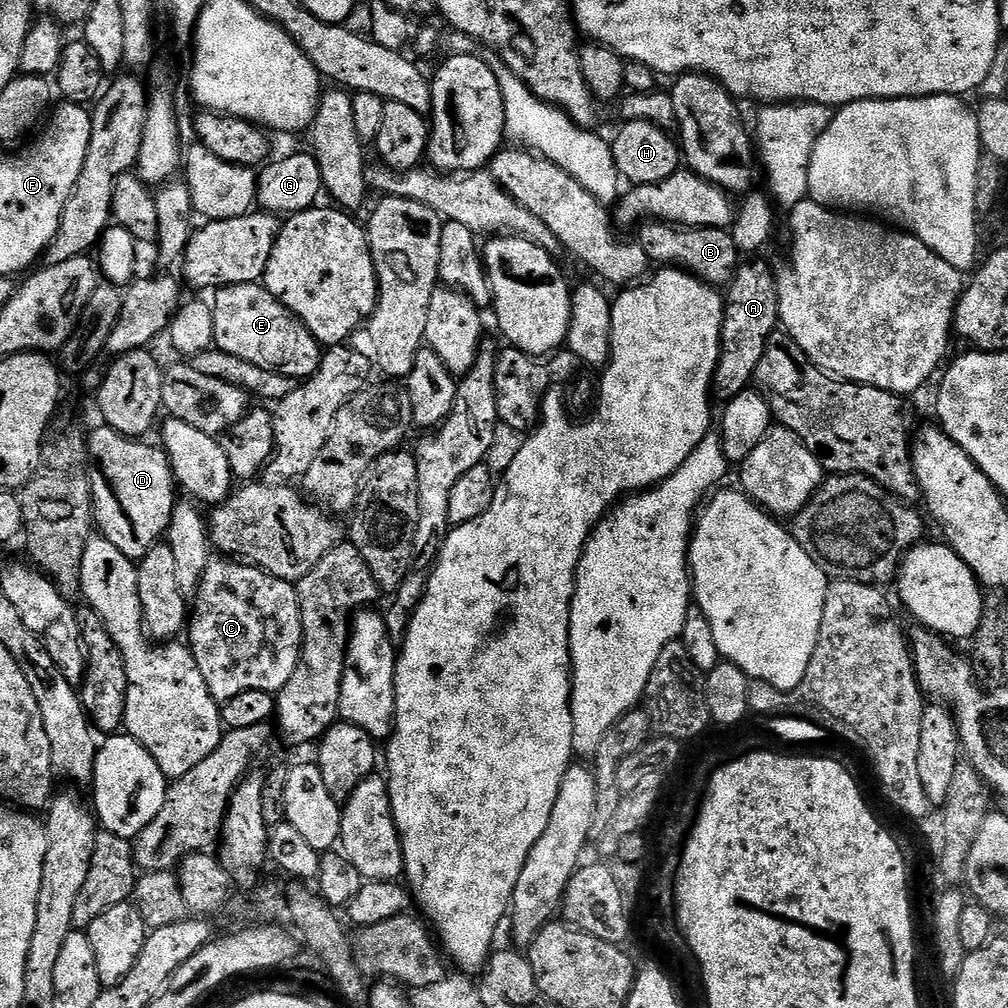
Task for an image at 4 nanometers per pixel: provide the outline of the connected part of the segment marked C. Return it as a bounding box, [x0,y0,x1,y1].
[186,558,304,702]

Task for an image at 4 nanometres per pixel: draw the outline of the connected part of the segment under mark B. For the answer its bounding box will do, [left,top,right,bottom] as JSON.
[638,220,742,286]

